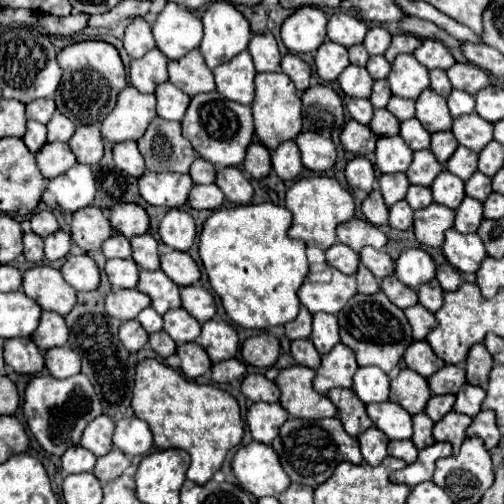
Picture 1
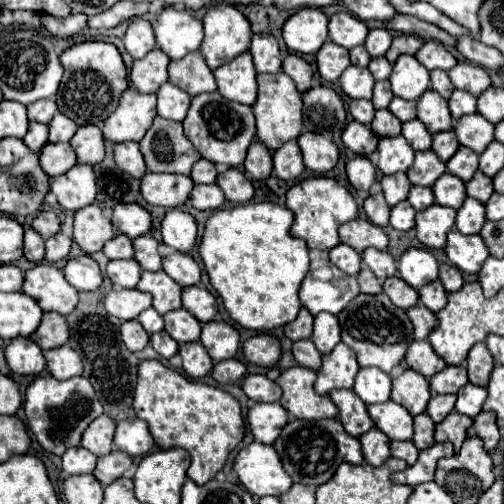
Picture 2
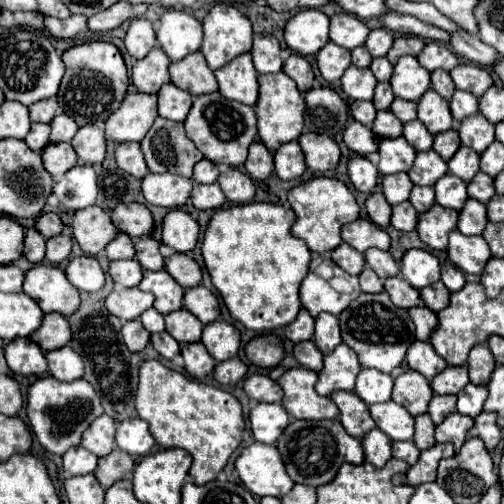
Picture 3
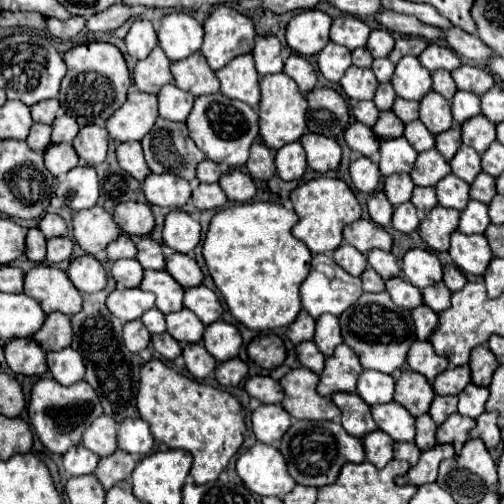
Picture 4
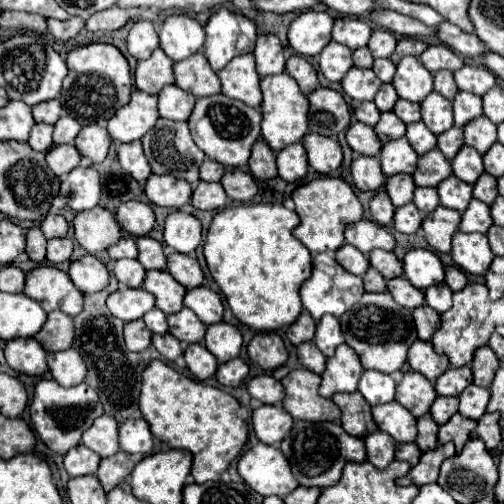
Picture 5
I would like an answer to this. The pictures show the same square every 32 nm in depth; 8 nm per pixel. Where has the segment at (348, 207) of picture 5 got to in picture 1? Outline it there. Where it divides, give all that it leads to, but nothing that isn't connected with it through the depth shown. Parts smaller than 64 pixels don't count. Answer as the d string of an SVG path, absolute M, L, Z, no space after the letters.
M306 176L294 182L286 192L286 208L292 212L292 226L288 236L306 242L306 246L318 246L326 250L336 242L334 228L346 218L350 220L354 216L354 198L340 186L336 178Z

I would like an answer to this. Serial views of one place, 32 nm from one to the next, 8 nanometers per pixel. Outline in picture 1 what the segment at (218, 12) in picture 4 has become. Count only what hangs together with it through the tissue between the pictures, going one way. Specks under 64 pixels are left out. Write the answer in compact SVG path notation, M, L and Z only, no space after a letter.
M212 2L202 16L202 24L204 38L200 42L200 52L208 68L216 68L248 48L252 36L250 24L232 4Z

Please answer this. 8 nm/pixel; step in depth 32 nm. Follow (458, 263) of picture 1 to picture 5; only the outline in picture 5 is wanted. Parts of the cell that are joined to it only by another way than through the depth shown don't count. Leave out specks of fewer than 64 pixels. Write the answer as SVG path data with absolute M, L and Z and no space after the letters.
M464 232L454 234L450 256L468 274L484 274L494 258L486 234L464 234Z

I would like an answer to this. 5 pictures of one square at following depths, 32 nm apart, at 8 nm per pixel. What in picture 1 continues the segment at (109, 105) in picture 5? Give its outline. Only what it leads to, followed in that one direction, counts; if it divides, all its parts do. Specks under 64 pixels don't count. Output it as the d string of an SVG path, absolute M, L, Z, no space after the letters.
M86 40L76 42L58 54L58 64L62 68L62 80L56 90L56 110L70 118L76 126L102 122L116 104L116 96L126 88L126 70L118 56L118 50L108 42Z

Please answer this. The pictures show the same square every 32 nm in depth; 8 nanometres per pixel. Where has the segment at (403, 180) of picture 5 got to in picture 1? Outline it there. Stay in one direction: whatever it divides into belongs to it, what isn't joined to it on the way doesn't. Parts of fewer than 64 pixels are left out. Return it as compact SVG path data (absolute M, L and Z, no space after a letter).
M402 172L382 174L382 176L378 178L378 184L380 184L380 190L382 190L382 196L384 196L386 206L392 206L392 204L396 204L398 200L402 200L402 198L406 196L408 186L410 186L406 174L402 174Z

